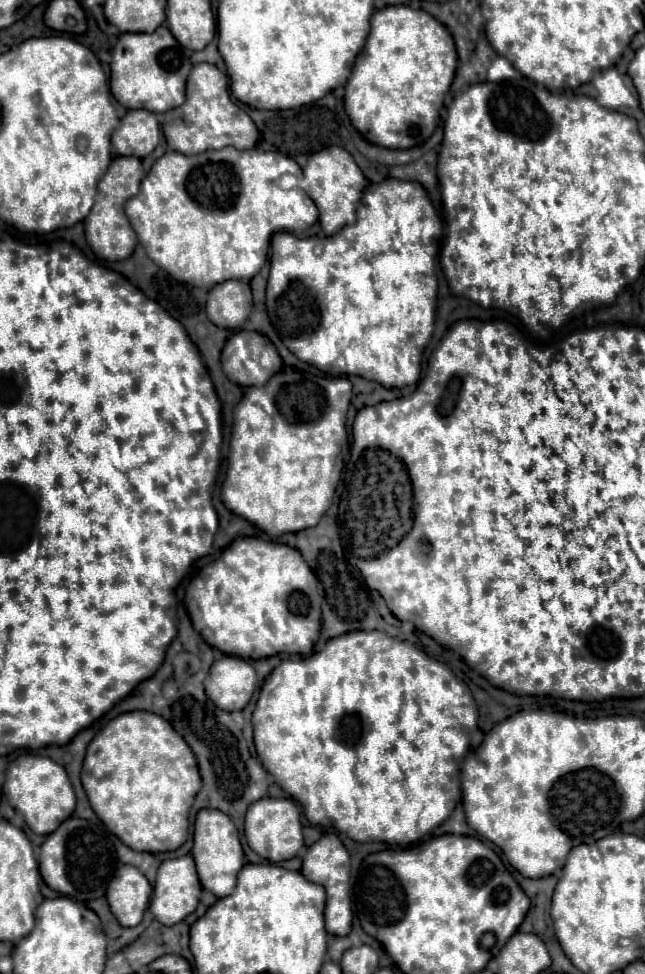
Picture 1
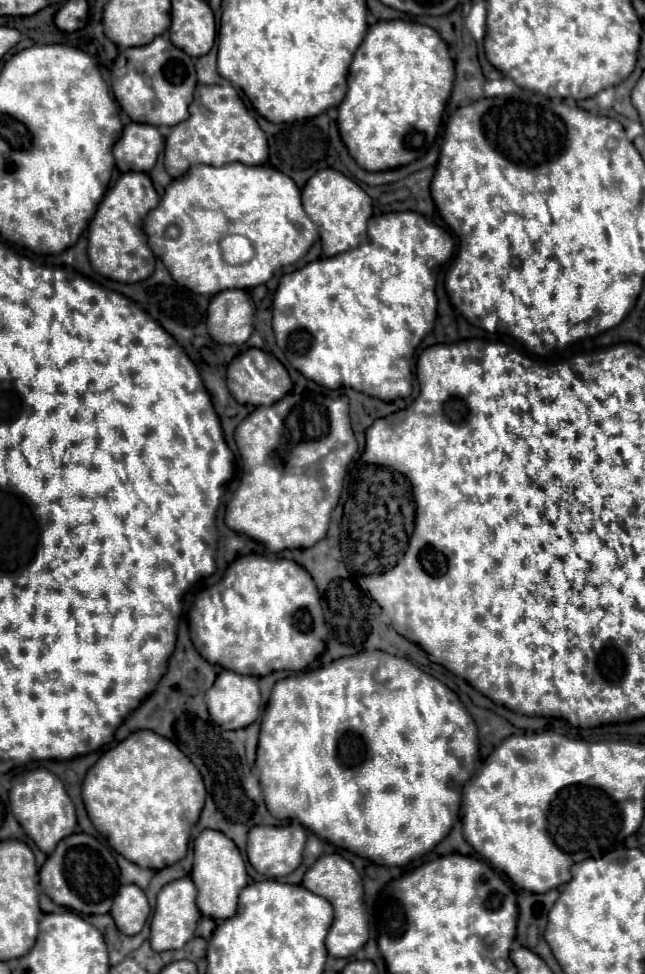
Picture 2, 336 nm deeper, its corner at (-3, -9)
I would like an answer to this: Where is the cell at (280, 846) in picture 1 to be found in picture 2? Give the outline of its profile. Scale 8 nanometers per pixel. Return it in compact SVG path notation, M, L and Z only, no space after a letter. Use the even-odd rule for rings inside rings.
M291 822L287 826L253 826L247 840L247 858L259 874L267 878L281 878L291 874L301 864L305 840L307 832L299 822Z

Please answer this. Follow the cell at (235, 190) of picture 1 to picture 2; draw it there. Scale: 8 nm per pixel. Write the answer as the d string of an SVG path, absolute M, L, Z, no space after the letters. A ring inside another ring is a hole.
M235 162L235 164L225 164L221 168L197 164L197 166L191 166L187 174L173 180L165 190L165 196L161 198L159 206L149 212L145 220L145 234L149 234L149 246L155 252L155 256L163 260L165 268L171 272L171 276L175 276L175 280L181 286L189 288L195 294L213 296L213 294L219 294L221 290L231 290L231 288L243 288L243 290L255 288L259 284L265 284L275 274L275 270L295 264L299 258L307 254L307 250L315 242L317 226L305 214L299 188L289 176L267 165L245 166ZM169 226L179 228L177 238L165 236L165 230ZM229 234L241 234L251 240L255 254L249 262L233 266L223 260L219 242Z

